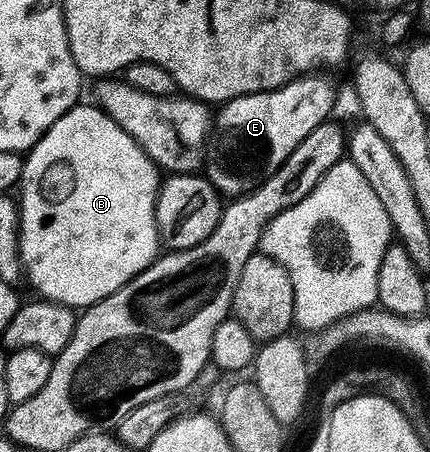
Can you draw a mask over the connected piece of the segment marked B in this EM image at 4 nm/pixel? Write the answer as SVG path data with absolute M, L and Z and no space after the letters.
M93 104L73 106L64 116L60 116L60 120L56 120L56 124L52 124L52 128L46 130L37 144L30 147L22 163L22 181L20 183L20 191L22 190L22 198L20 197L20 249L27 277L32 278L35 288L42 293L39 295L43 299L61 302L63 306L71 308L85 308L91 306L93 302L99 302L104 296L116 292L116 288L128 284L128 280L132 280L154 263L155 258L160 254L158 221L154 215L154 210L158 206L160 189L158 174L160 175L159 167L155 166L152 159L138 147L136 140L132 140L132 136L128 136L128 132L124 132L124 128L120 128L120 124L116 124L116 120L109 118L103 110Z

